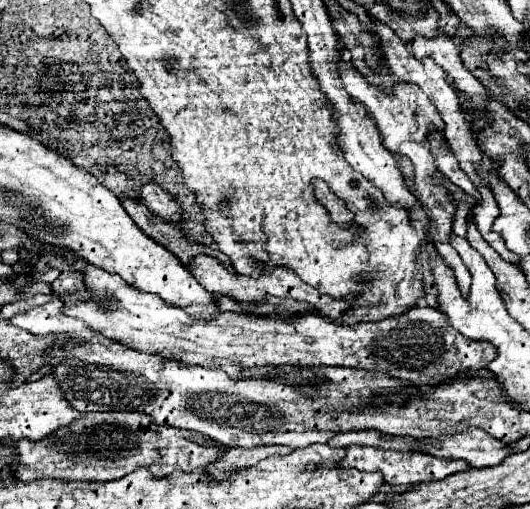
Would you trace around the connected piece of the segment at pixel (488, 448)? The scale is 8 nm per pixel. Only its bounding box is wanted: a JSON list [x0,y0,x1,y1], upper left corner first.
[414,428,508,468]

